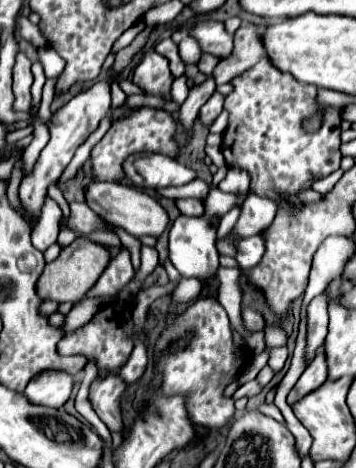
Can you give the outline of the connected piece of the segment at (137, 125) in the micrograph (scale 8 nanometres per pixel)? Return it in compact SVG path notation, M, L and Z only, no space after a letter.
M149 106L127 110L117 122L113 122L109 132L91 150L91 156L89 156L91 180L93 182L101 182L101 180L121 182L121 180L125 180L127 174L123 170L123 164L133 152L159 152L163 156L177 158L181 154L181 146L175 140L177 128L179 128L177 120L167 110L149 108Z

